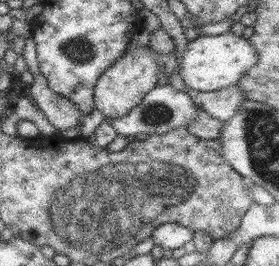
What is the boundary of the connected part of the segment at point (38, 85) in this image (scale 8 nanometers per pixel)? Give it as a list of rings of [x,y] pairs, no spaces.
[[[27,38],[22,56],[28,65],[28,71],[34,77],[34,81],[27,87],[26,96],[31,98],[34,104],[38,105],[49,123],[57,130],[77,127],[79,117],[83,115],[79,113],[72,101],[49,89],[46,77],[40,72],[36,51],[37,44],[35,44],[33,38]]]

